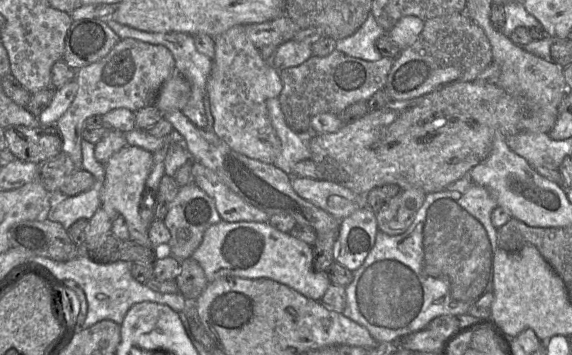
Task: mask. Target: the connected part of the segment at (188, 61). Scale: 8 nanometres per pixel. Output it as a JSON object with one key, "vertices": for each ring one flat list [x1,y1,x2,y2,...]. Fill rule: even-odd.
{"vertices":[[112,18,101,20,104,20,120,39,132,38,166,47,174,58,175,71,187,79,191,88,196,88,205,95,212,60,197,51,192,35,181,32,150,33,122,25]]}

